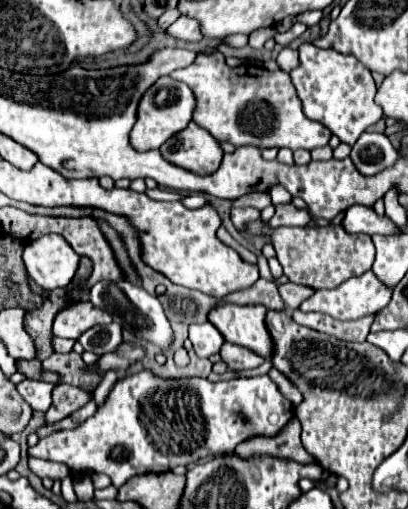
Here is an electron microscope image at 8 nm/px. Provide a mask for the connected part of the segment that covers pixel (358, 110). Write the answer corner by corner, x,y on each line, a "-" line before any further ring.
302,44
298,52
300,64
290,72
290,78
302,100
304,114
322,122
332,130
334,136
352,146
358,136
382,116
382,108
374,102
376,84
370,70
364,68
356,58
330,48
324,50
314,44

